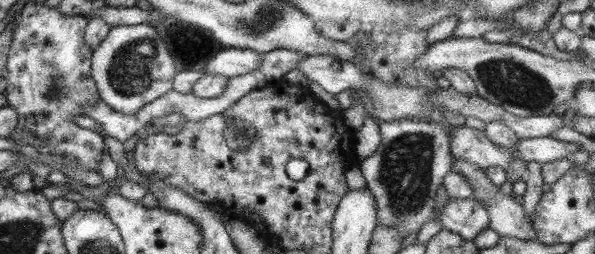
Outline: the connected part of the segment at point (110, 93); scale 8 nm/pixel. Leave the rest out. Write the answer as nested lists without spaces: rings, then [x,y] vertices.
[[[154,25],[112,27],[108,37],[104,37],[104,41],[94,49],[92,57],[92,79],[98,87],[100,99],[124,115],[138,113],[144,105],[172,91],[176,73],[178,69]]]

